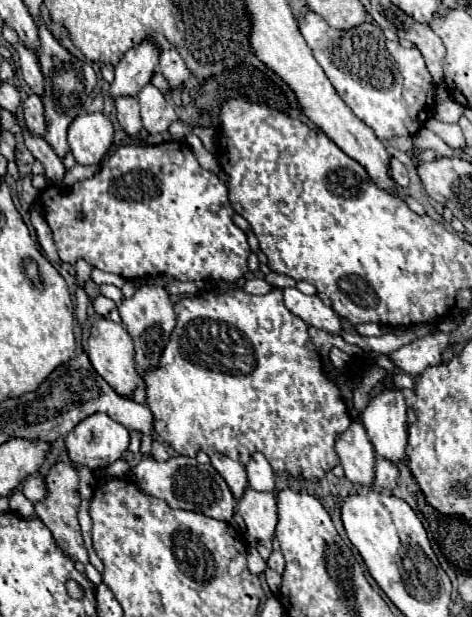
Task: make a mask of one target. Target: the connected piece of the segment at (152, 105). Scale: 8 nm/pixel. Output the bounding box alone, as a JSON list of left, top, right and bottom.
[139,83,177,135]

